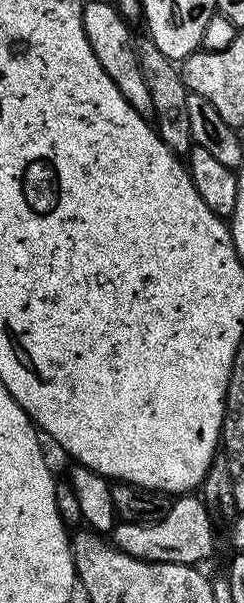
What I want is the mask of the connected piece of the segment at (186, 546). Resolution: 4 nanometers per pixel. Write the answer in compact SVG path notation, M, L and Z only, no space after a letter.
M182 495L171 504L164 519L152 523L132 523L118 521L108 534L109 544L132 555L141 561L159 561L160 563L180 563L197 566L198 561L206 561L214 553L215 522L210 520L210 512L202 502L201 496Z

